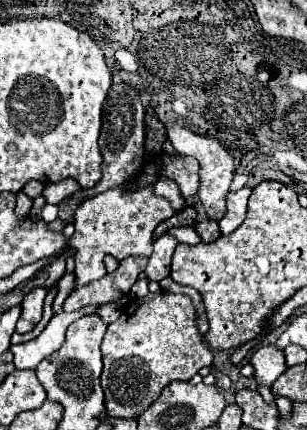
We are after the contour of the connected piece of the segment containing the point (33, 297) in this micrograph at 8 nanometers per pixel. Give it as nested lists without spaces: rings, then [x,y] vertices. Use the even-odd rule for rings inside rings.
[[[34,289],[30,291],[24,301],[22,301],[22,315],[18,319],[16,331],[18,333],[28,333],[36,327],[36,323],[42,319],[42,305],[44,305],[46,289]]]

